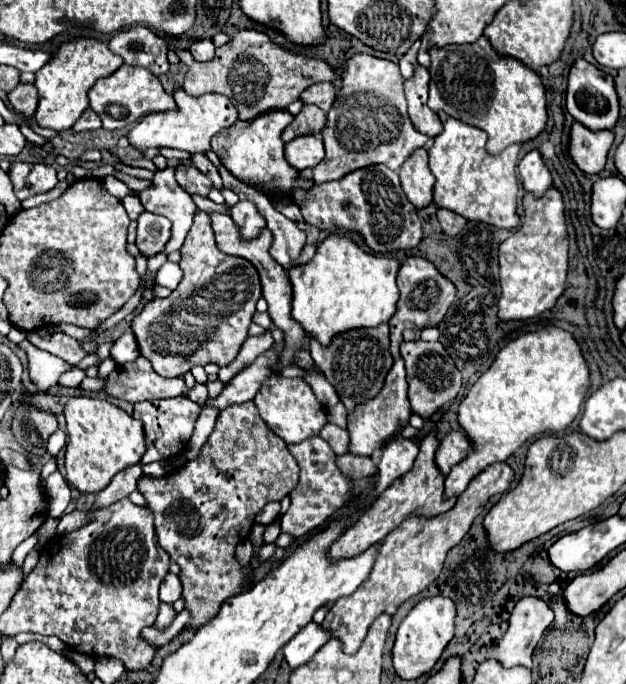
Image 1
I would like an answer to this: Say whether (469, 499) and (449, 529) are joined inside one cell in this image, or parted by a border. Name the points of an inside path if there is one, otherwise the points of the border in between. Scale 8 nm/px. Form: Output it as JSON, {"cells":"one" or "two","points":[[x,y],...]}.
{"cells":"one","points":[[456,515]]}

